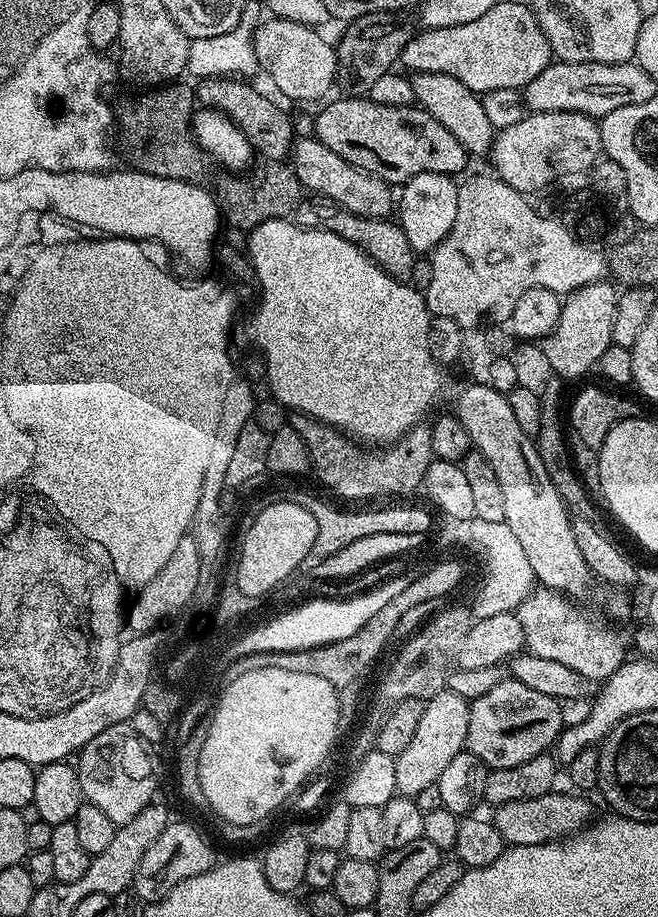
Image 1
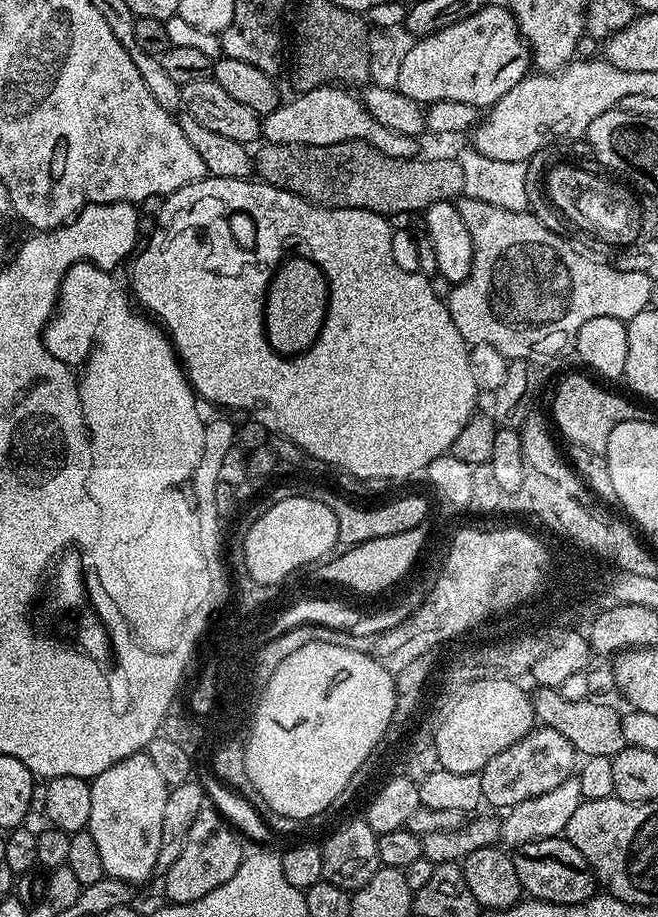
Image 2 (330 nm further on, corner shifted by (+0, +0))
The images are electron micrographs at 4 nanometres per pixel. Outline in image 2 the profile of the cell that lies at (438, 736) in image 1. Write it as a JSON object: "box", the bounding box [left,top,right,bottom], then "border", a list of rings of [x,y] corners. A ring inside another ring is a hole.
{"box":[437,682,536,774],"border":[[[514,682],[475,684],[441,729],[437,740],[441,760],[447,764],[446,770],[454,770],[454,774],[479,774],[494,754],[502,754],[506,746],[514,746],[536,723],[531,695]]]}

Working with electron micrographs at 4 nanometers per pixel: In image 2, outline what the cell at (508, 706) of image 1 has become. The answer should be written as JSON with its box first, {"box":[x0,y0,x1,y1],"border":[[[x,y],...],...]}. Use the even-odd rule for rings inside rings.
{"box":[478,726,578,810],"border":[[[543,726],[533,727],[514,746],[506,746],[502,754],[494,754],[490,762],[478,774],[482,782],[484,804],[507,810],[518,806],[518,802],[526,802],[526,798],[534,798],[538,794],[546,794],[546,790],[554,790],[554,786],[562,786],[562,782],[573,779],[578,768],[576,747],[558,730]]]}

